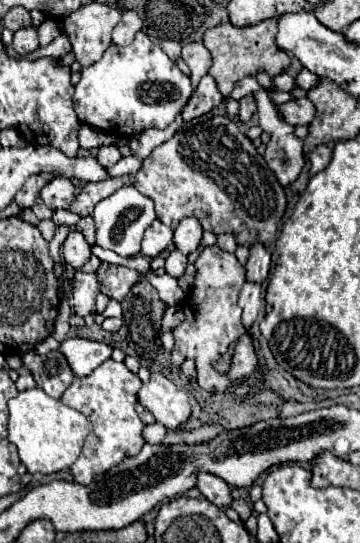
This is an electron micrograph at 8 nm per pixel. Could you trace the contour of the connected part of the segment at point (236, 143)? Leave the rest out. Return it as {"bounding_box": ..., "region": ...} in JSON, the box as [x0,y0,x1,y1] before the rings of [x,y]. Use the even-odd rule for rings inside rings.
{"bounding_box":[69,116,287,246],"region":[[[215,116],[207,122],[181,128],[179,132],[175,132],[175,136],[171,140],[157,146],[151,152],[151,156],[147,156],[143,160],[143,168],[137,174],[117,176],[117,178],[109,178],[109,180],[103,180],[103,182],[87,184],[81,190],[81,194],[75,196],[69,210],[79,214],[79,216],[89,216],[99,200],[111,196],[115,190],[129,186],[129,184],[135,186],[141,194],[149,196],[155,202],[157,218],[163,224],[177,228],[177,224],[185,216],[195,216],[195,218],[201,220],[203,230],[209,230],[213,234],[231,232],[231,234],[237,236],[239,244],[243,244],[243,246],[251,246],[255,242],[273,246],[281,218],[285,214],[285,206],[287,206],[287,196],[285,196],[283,186],[277,182],[275,174],[267,168],[267,162],[257,152],[257,148],[251,144],[251,140],[239,130],[237,122],[227,118],[227,116]]]}

